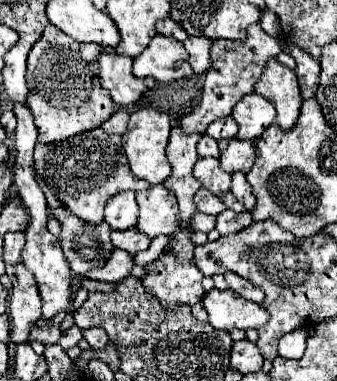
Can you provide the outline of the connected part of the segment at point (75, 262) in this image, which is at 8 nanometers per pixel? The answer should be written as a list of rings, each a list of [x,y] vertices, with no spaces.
[[[35,172],[35,178],[37,178],[37,184],[41,186],[45,198],[47,198],[47,206],[53,210],[53,218],[61,224],[61,234],[59,234],[59,244],[63,248],[63,254],[65,254],[65,260],[71,268],[73,274],[79,274],[83,276],[87,270],[91,268],[97,268],[97,266],[103,266],[105,264],[105,258],[109,258],[109,254],[113,252],[113,244],[111,244],[111,228],[109,224],[101,222],[101,224],[91,224],[91,222],[85,222],[81,218],[77,218],[75,214],[71,214],[59,200],[57,196],[49,190],[49,186],[41,180],[41,176]]]

